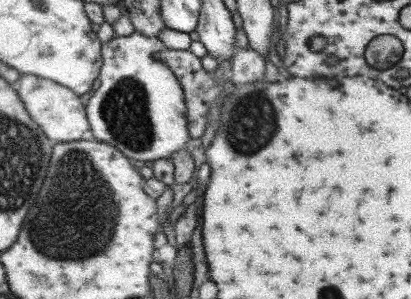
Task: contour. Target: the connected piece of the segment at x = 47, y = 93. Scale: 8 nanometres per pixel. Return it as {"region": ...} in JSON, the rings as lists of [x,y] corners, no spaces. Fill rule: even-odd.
{"region":[[[21,74],[16,83],[16,91],[30,118],[42,129],[42,132],[55,143],[62,141],[76,141],[90,131],[86,108],[80,101],[80,96],[74,90],[38,76]]]}

